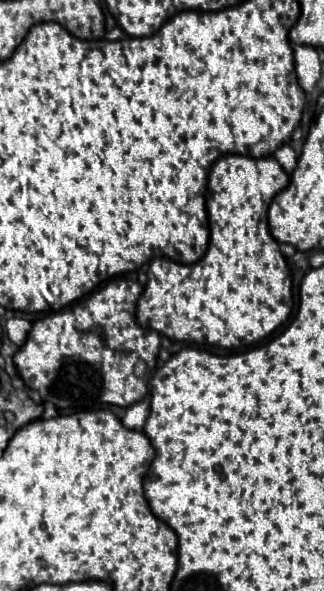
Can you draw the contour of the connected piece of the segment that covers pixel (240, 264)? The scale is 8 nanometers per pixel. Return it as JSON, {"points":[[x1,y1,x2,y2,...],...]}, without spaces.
{"points":[[224,154,210,170,206,210,210,218,210,246,196,264,178,264,170,258,154,258,148,270,148,284,138,300,136,322,164,336,182,342,240,348,256,344,284,324,292,312,292,276,278,242,268,228,268,206,288,186,290,176,274,156,250,158]]}

